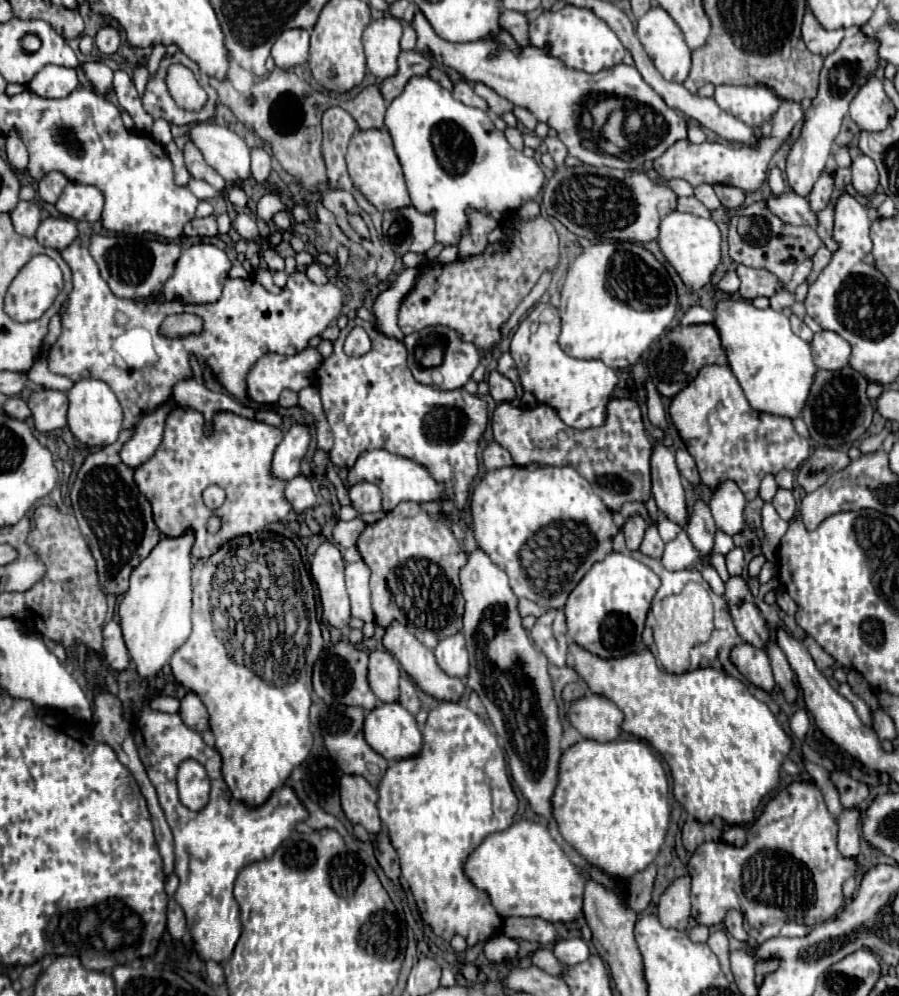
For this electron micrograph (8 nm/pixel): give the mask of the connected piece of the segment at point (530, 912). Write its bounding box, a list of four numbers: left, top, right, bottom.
[465,820,625,922]

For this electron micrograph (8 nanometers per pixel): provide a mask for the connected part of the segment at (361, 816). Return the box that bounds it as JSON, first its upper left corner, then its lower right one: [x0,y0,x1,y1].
[339,774,381,834]

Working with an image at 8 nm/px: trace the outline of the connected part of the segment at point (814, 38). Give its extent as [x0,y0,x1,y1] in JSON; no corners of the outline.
[803,8,845,56]

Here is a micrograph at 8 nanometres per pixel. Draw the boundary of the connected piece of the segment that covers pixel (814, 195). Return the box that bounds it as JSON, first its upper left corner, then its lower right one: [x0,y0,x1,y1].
[807,164,835,212]

